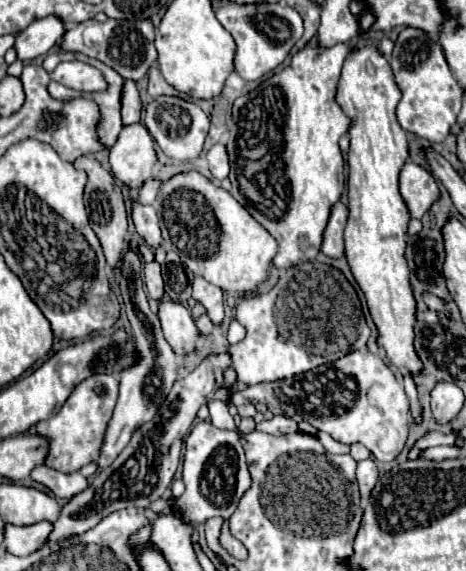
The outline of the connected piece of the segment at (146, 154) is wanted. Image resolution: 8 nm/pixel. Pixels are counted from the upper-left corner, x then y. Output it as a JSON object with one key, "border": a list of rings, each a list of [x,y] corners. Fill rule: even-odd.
{"border":[[[141,124],[123,126],[117,142],[111,146],[111,172],[129,188],[139,188],[153,176],[157,156],[153,140]]]}

